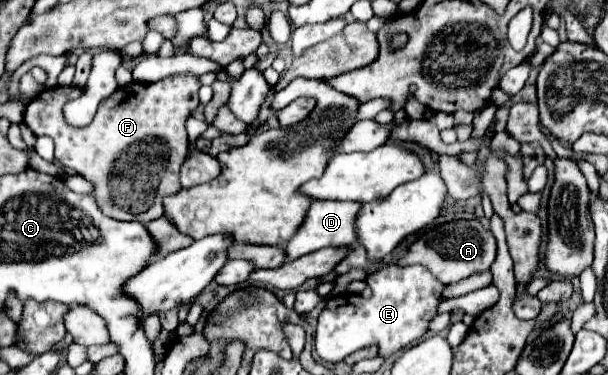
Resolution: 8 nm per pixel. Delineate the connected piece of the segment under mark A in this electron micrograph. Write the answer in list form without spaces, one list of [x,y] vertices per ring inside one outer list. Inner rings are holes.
[[[453,220],[443,226],[435,226],[427,230],[423,236],[419,236],[409,250],[397,260],[397,266],[411,266],[421,264],[425,266],[439,282],[449,284],[463,278],[469,278],[471,274],[485,272],[495,260],[495,238],[491,230],[487,230],[479,220]]]

